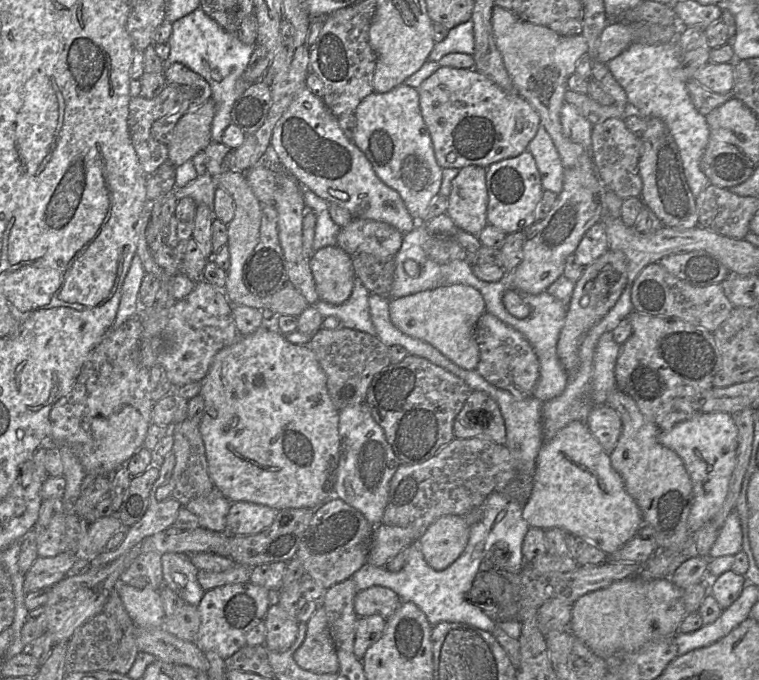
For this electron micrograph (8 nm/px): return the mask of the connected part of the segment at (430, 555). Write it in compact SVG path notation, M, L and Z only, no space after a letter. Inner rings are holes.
M446 515L434 521L419 538L427 565L435 571L448 568L463 552L469 537L464 517Z

